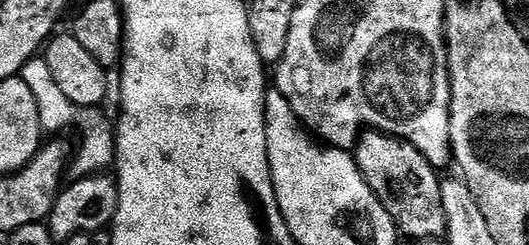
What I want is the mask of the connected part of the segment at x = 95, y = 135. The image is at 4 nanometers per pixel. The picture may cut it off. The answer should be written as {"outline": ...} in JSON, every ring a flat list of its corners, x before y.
{"outline":[[38,56,24,66,19,75,31,88,31,96,35,96,35,104,39,104,39,120,41,129,46,135,57,136,60,130,69,130,72,126,81,129,81,147,71,154,71,174,74,179,86,178,92,174,104,174,117,161,117,140,115,126,100,113,100,109,85,109,76,106,67,99,59,85,56,84,44,57]]}

